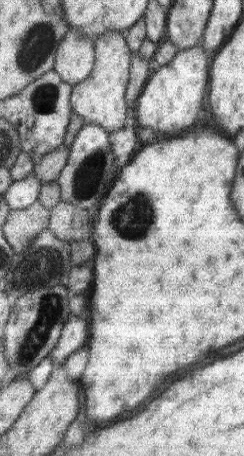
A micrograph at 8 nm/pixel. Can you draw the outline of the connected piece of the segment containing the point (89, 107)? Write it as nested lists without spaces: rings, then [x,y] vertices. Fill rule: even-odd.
[[[112,30],[97,37],[97,69],[91,78],[75,86],[73,95],[75,113],[83,115],[87,124],[99,123],[112,134],[128,127],[131,104],[128,91],[132,79],[132,63],[135,62],[136,55],[128,38],[120,30]]]

